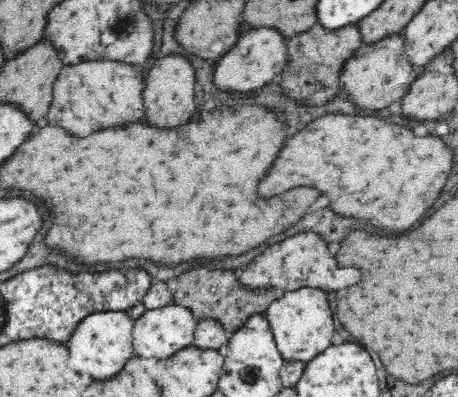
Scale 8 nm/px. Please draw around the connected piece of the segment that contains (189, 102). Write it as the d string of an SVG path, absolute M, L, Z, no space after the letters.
M171 53L167 56L155 59L144 78L143 102L147 108L147 120L151 126L157 128L173 128L187 124L191 118L191 112L195 109L194 100L195 67L191 61L180 53Z

